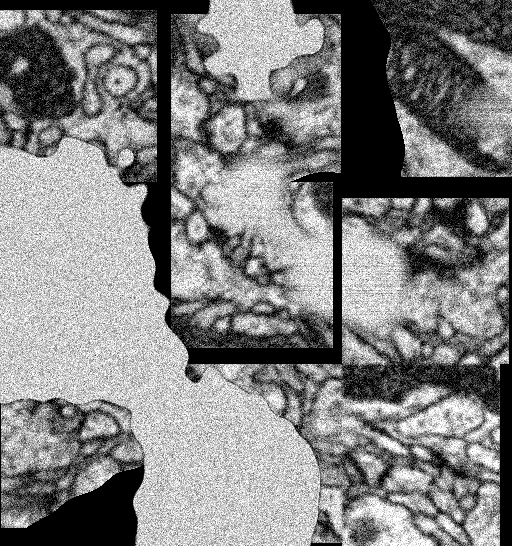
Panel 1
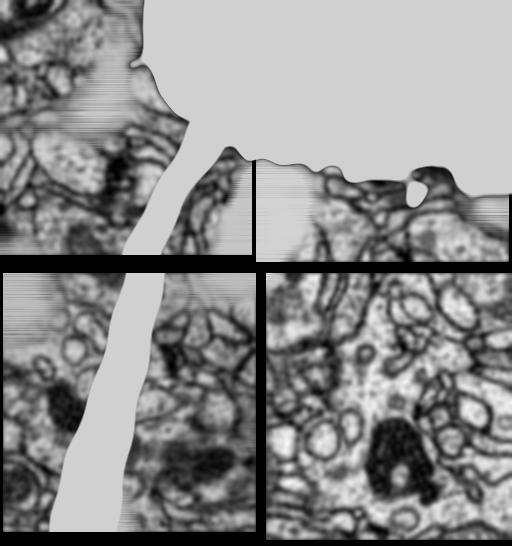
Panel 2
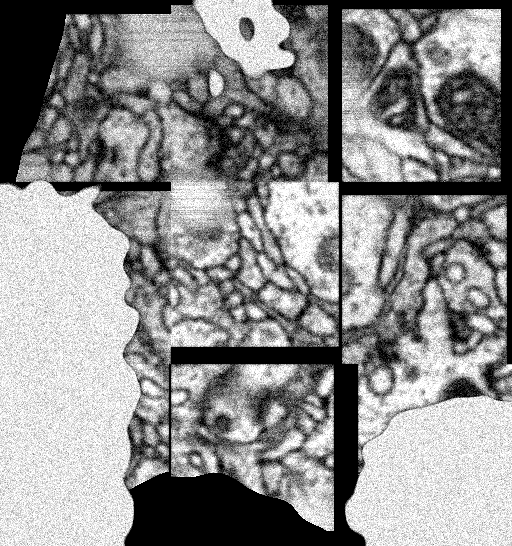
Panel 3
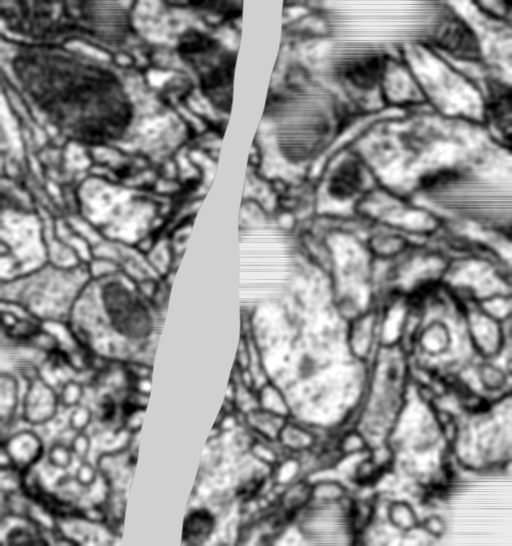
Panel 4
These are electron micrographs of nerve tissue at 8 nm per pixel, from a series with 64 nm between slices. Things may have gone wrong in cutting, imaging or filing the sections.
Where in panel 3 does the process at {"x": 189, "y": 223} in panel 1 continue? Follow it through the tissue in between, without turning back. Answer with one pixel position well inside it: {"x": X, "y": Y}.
{"x": 500, "y": 257}

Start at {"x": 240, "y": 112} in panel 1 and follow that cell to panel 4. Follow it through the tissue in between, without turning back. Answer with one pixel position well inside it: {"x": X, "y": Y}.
{"x": 400, "y": 88}

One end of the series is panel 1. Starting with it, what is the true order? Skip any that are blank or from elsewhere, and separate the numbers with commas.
1, 2, 3, 4

